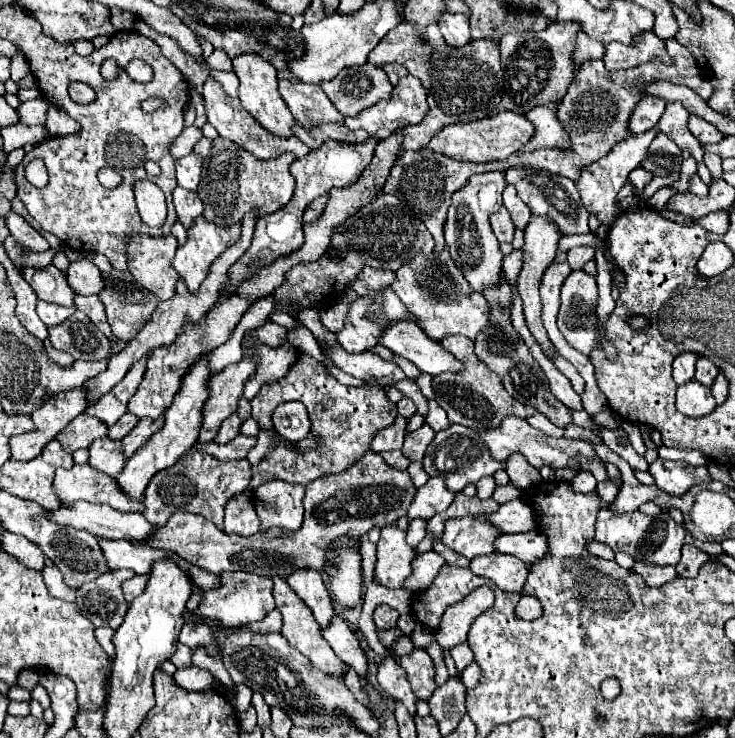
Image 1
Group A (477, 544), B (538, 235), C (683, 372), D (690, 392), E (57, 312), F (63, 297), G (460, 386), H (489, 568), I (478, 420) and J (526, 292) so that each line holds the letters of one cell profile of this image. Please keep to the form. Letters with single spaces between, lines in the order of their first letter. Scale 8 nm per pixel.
A
B J
C
D
E
F
G I
H

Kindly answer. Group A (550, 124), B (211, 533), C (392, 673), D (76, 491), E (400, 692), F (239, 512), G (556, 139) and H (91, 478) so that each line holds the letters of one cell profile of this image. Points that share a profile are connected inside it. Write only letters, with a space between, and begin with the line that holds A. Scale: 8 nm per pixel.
A G
B
C E
D H
F

